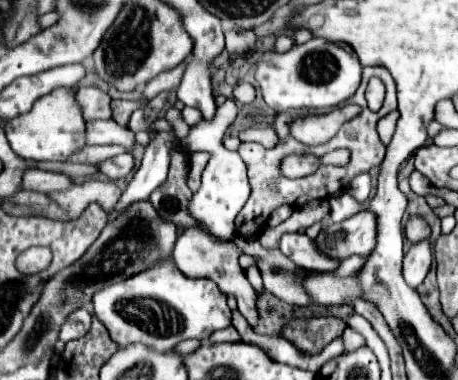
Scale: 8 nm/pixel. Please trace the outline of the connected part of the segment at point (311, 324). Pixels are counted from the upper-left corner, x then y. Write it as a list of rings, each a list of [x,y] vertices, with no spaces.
[[[332,316],[310,318],[310,320],[294,320],[282,328],[280,336],[296,344],[300,350],[308,354],[320,352],[328,342],[342,336],[346,324]]]

